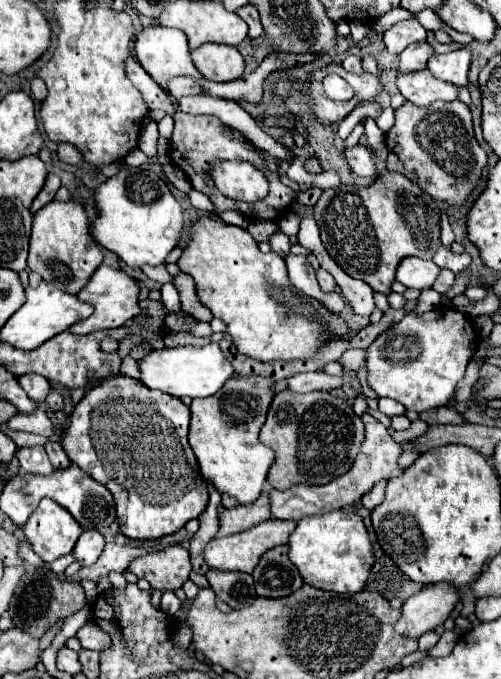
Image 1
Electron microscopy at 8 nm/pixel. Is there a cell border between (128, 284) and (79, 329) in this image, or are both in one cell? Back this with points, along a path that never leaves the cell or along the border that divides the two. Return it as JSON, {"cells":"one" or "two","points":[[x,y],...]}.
{"cells":"one","points":[[81,329]]}

